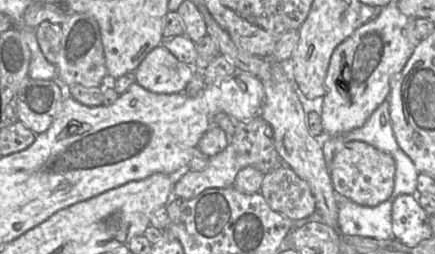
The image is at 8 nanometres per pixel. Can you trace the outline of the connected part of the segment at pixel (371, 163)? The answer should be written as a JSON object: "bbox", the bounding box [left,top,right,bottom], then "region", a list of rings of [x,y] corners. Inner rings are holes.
{"bbox":[330,141,396,207],"region":[[[348,141],[334,154],[330,175],[338,195],[368,207],[388,200],[394,189],[396,163],[391,154],[363,141]]]}

